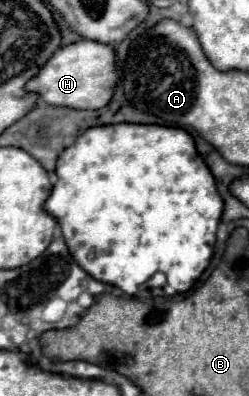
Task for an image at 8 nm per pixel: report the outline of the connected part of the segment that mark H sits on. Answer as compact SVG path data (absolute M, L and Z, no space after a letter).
M81 40L57 50L57 54L53 54L53 58L41 68L41 74L29 82L27 90L37 90L37 94L41 94L41 100L47 104L97 110L111 102L117 82L119 72L115 66L115 46L95 40Z

